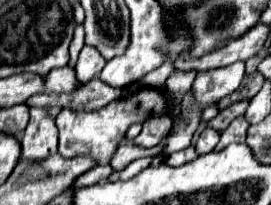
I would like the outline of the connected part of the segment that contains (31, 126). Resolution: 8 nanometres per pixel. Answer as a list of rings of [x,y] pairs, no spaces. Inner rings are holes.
[[[42,108],[30,110],[30,122],[22,134],[22,160],[40,162],[58,152],[58,130],[54,126],[54,118],[46,114]]]

